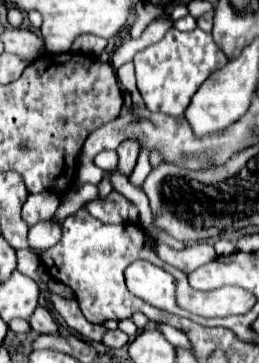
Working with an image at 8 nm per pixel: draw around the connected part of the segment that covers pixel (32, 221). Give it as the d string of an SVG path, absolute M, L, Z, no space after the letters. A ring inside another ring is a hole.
M42 191L36 195L28 195L26 203L22 205L22 219L32 227L40 221L48 221L54 217L60 205L60 195L54 191Z

